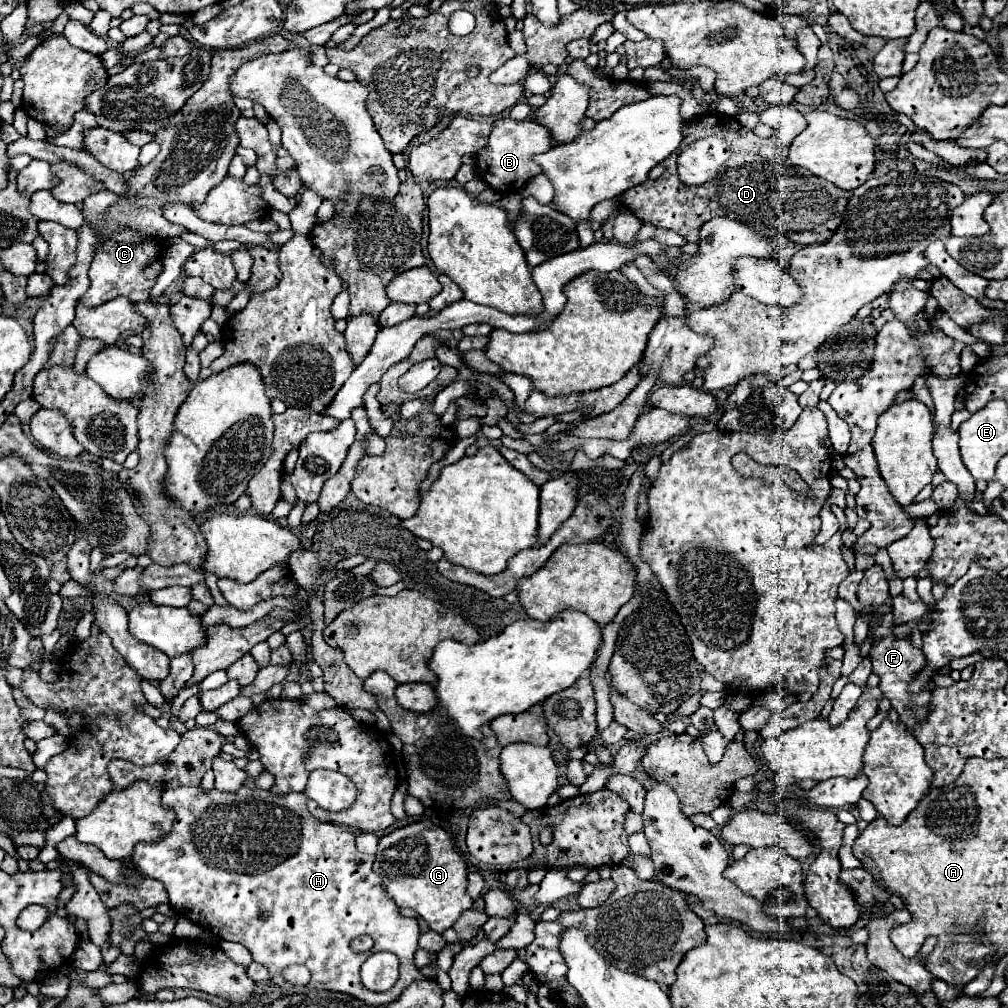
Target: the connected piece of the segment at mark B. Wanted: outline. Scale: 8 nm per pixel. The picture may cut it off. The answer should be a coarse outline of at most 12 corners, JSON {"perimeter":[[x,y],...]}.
{"perimeter":[[497,118],[477,152],[493,190],[519,192],[553,148],[549,128]]}

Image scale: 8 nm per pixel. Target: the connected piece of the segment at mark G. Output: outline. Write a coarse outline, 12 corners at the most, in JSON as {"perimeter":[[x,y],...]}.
{"perimeter":[[413,820],[375,862],[399,908],[443,932],[471,908],[451,836]]}

